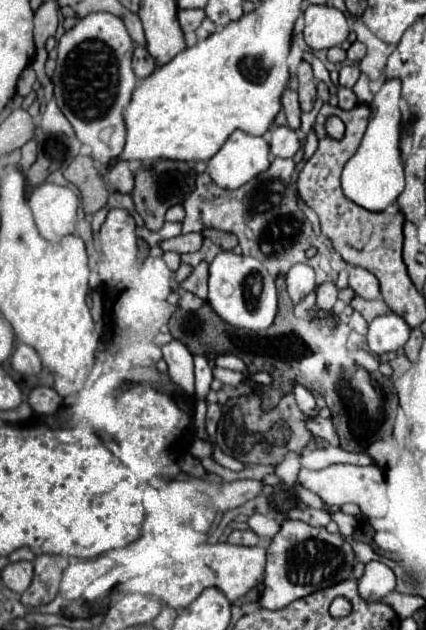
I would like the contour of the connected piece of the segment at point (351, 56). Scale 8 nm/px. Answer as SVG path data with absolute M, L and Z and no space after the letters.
M354 42L354 44L348 48L348 60L354 62L354 64L358 64L358 62L364 58L364 54L366 54L366 46L364 46L362 42Z

